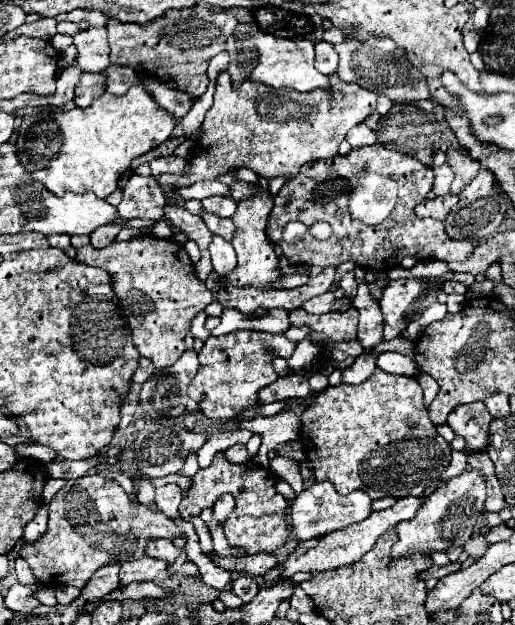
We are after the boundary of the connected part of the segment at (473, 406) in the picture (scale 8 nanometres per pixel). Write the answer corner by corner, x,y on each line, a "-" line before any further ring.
471,402
465,406
457,406
453,414
449,414
447,424
453,428
457,436
465,438
467,444
465,452
477,454
477,452
487,452
491,420
493,418
483,402

